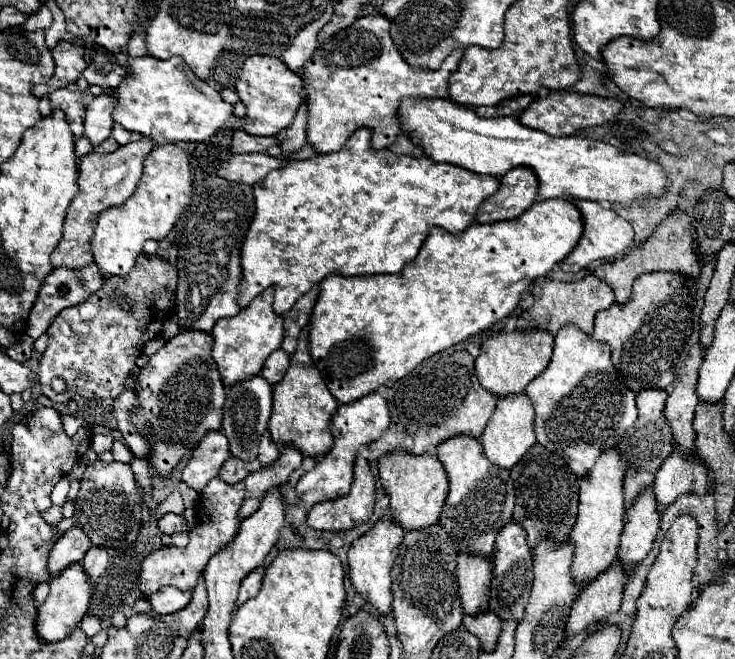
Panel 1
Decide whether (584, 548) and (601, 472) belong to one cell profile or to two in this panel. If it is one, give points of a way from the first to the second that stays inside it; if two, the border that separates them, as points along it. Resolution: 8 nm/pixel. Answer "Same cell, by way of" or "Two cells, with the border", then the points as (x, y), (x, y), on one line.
Same cell, by way of (596, 512)

